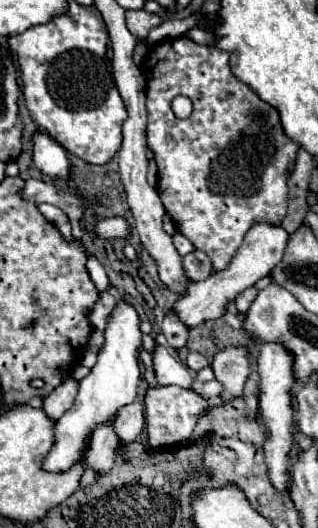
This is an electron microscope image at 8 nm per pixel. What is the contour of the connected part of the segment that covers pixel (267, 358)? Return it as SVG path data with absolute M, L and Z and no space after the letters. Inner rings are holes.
M263 344L261 352L258 356L258 400L259 412L261 412L261 422L265 426L267 432L267 442L265 442L265 462L269 466L269 476L275 488L279 490L287 490L291 476L287 470L287 452L291 448L291 418L293 418L293 410L291 410L291 398L289 398L289 390L293 388L293 376L291 376L291 364L293 358L291 354L281 346L281 344Z

